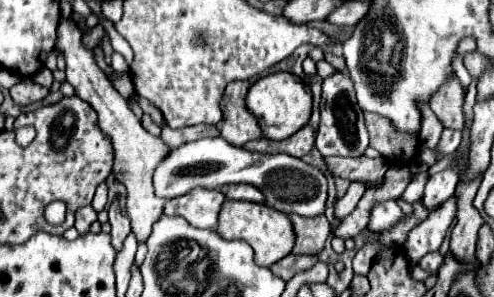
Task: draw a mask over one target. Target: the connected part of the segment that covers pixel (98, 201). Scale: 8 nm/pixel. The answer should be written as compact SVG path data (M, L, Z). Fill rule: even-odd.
M101 183L101 185L97 187L97 193L95 193L95 197L93 197L91 207L93 207L95 211L103 211L103 209L105 209L105 203L107 203L107 183Z

